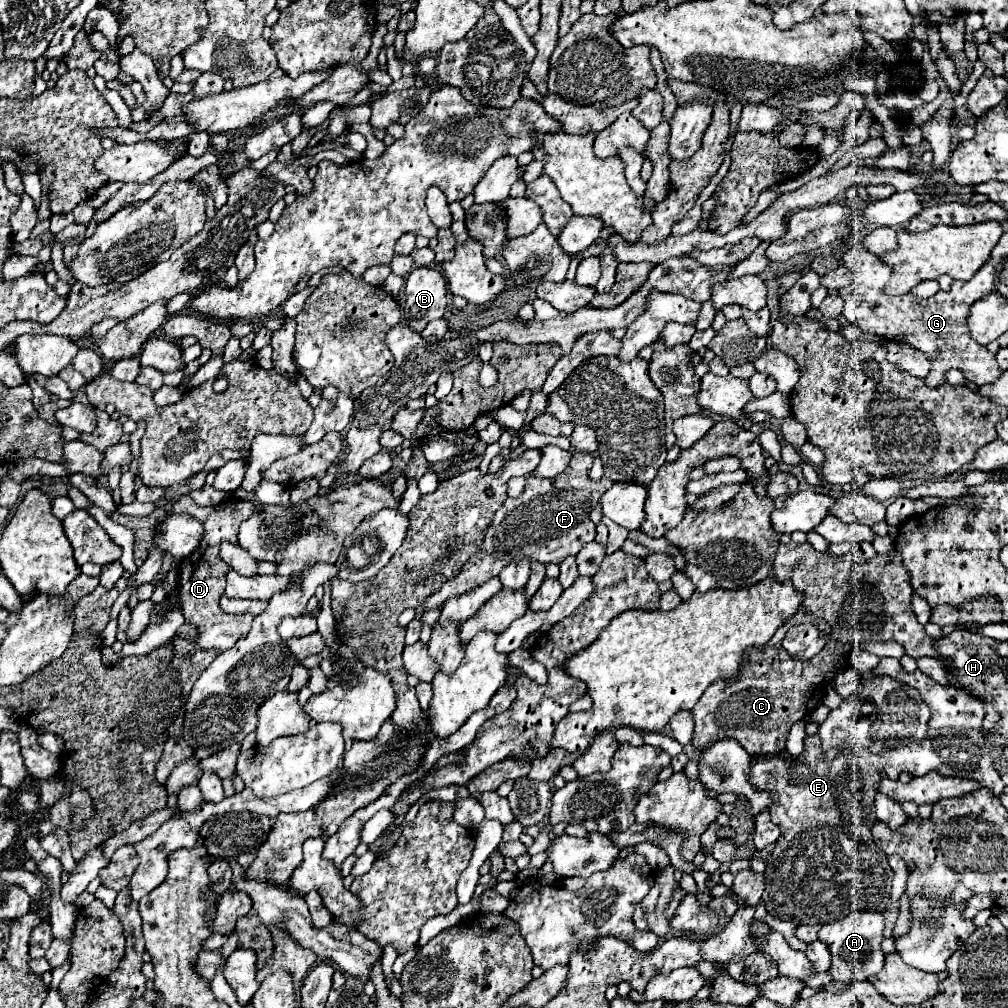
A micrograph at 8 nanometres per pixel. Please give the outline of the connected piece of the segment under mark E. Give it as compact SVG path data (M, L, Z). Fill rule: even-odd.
M930 728L930 734L920 742L908 742L894 748L884 748L882 752L872 752L866 746L852 744L844 752L840 752L834 760L824 758L824 750L820 744L820 736L806 736L804 752L800 756L792 756L786 750L776 754L756 756L750 762L748 778L756 788L770 790L776 794L774 802L770 804L768 812L772 820L782 830L782 836L776 842L774 852L766 864L766 890L762 894L762 902L766 904L768 914L780 920L800 924L814 924L814 922L832 922L840 920L854 910L870 910L870 912L884 912L888 908L890 884L892 884L892 868L888 864L888 856L874 844L870 828L876 822L874 814L874 796L876 796L876 780L882 772L888 778L898 778L900 772L910 772L914 776L924 776L932 770L940 772L942 776L974 780L984 784L996 796L1002 794L1004 784L994 768L994 758L990 756L990 744L984 738L982 730L972 728Z

